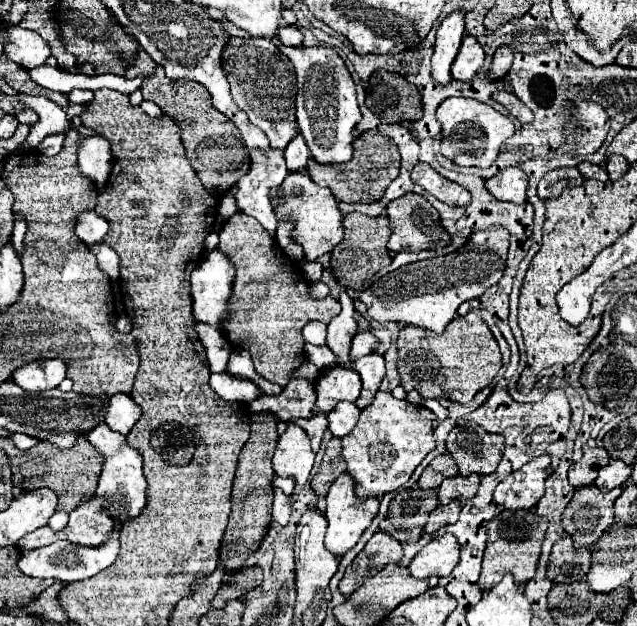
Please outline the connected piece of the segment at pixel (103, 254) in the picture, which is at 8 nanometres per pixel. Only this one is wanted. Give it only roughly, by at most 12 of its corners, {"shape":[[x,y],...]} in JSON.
{"shape":[[106,243],[92,247],[100,269],[118,281],[118,255]]}

